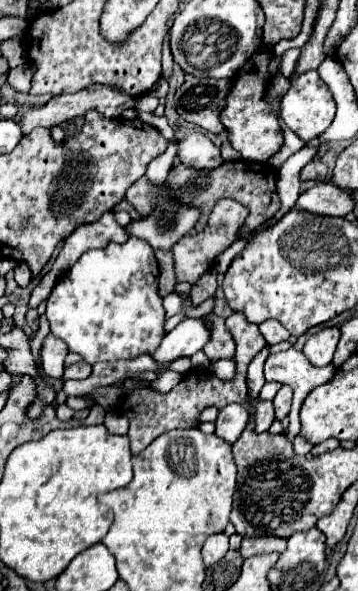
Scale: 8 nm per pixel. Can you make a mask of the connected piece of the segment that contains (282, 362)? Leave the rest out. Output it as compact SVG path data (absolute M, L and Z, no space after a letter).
M290 347L288 351L272 353L264 365L266 381L280 381L294 389L294 401L290 409L290 423L286 429L288 441L292 441L300 433L300 405L304 397L318 385L327 383L336 373L336 367L330 363L324 367L315 367L304 357L304 353Z

